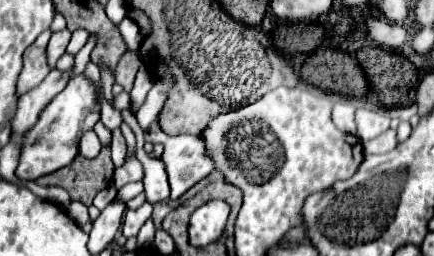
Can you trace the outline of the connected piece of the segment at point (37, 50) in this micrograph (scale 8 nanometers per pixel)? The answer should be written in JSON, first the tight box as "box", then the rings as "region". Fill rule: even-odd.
{"box":[17,31,51,97],"region":[[[45,31],[41,33],[33,45],[29,45],[23,53],[23,69],[17,77],[17,97],[27,93],[29,89],[37,87],[43,77],[47,77],[47,57],[43,55],[45,47],[47,47],[47,41],[51,37],[51,31]]]}

